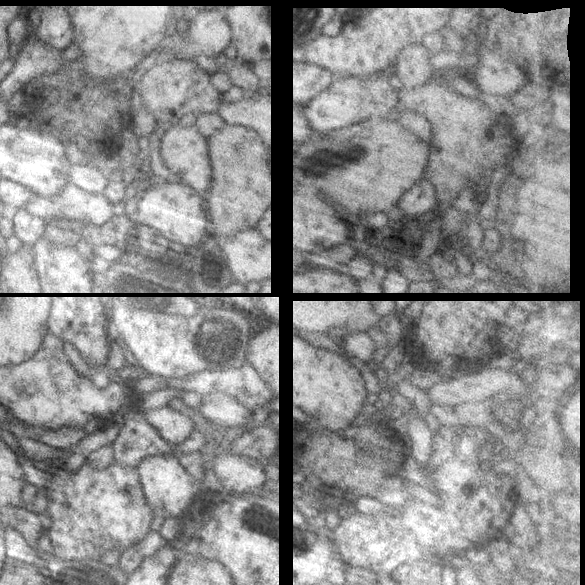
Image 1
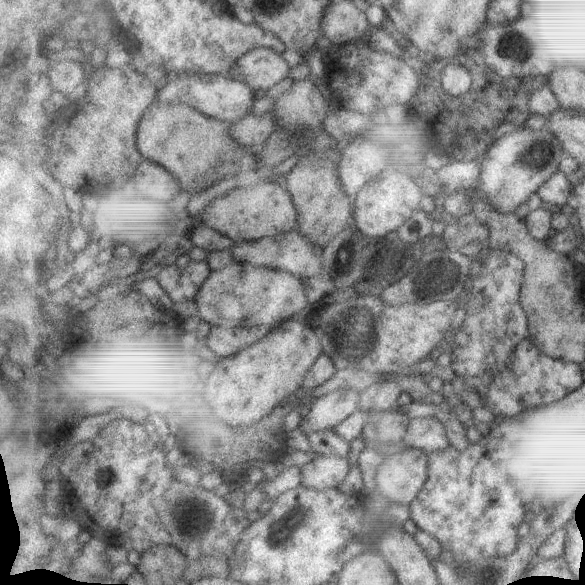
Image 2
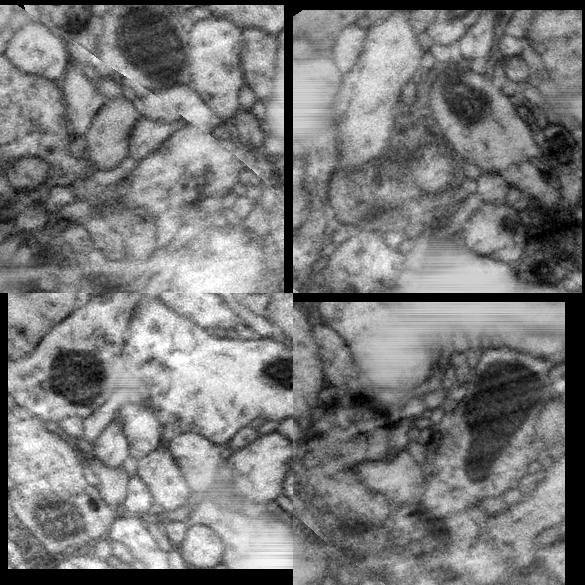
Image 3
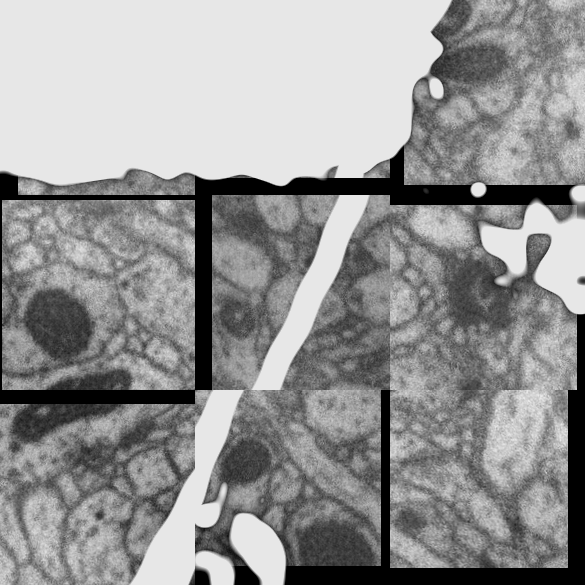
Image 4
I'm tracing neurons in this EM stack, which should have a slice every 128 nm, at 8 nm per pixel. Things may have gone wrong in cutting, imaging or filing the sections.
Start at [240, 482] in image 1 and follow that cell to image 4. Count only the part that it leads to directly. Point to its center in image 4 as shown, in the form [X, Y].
[286, 485]

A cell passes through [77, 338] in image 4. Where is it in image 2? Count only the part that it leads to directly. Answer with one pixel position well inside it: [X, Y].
[555, 294]

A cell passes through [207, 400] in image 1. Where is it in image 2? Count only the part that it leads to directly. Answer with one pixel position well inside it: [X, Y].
[327, 412]

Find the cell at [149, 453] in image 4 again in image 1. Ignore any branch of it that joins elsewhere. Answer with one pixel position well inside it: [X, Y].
[171, 489]

